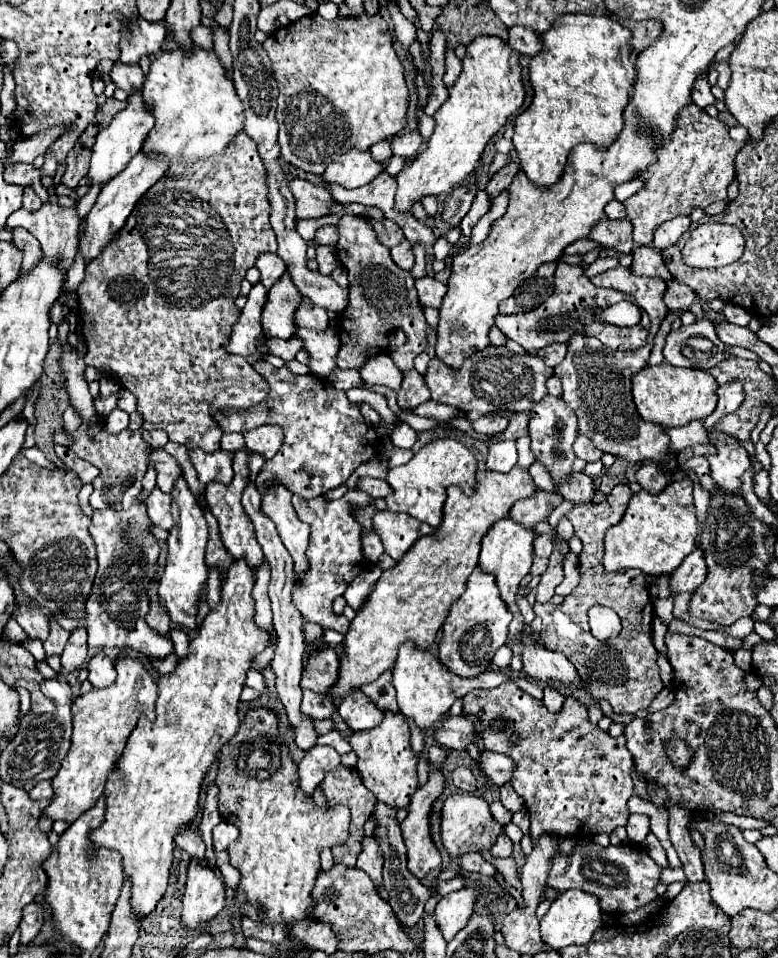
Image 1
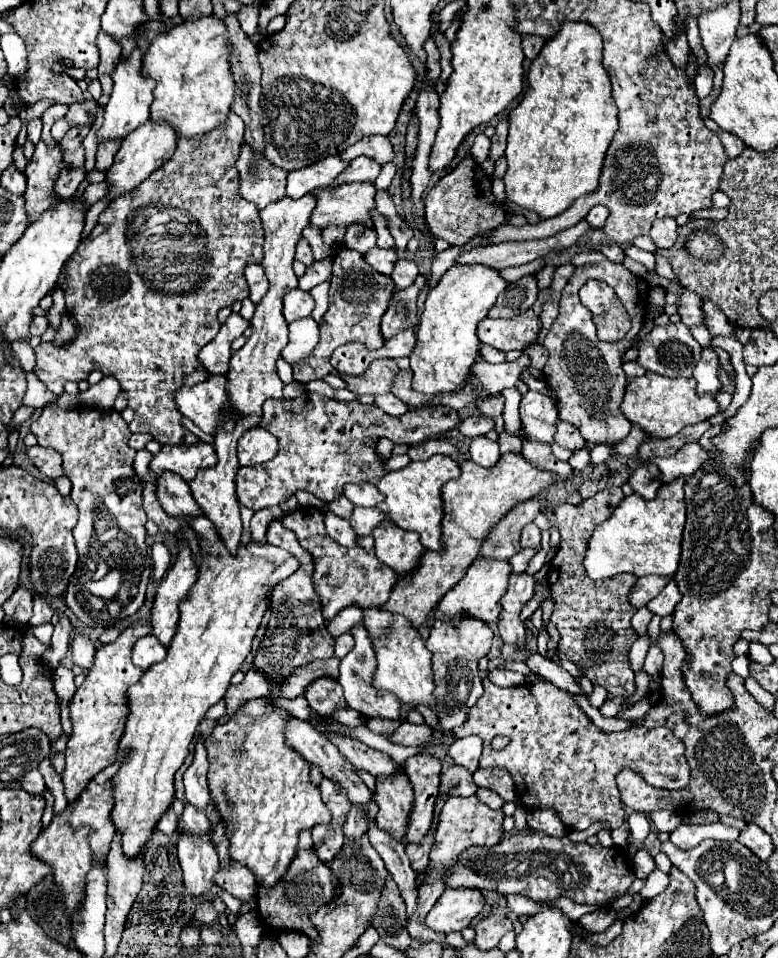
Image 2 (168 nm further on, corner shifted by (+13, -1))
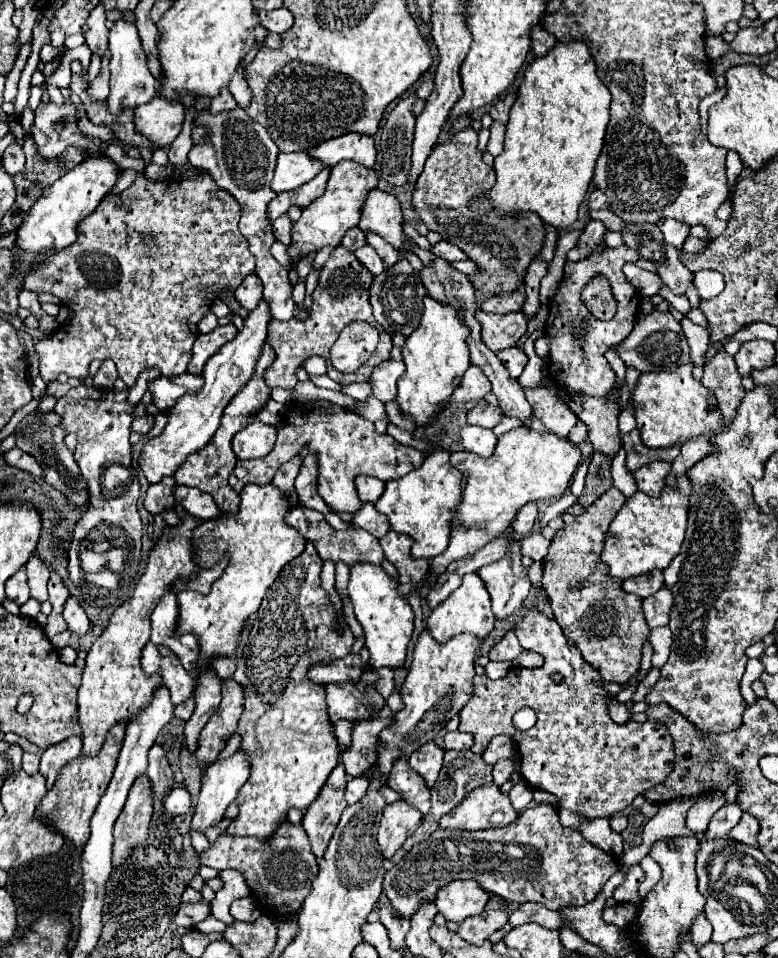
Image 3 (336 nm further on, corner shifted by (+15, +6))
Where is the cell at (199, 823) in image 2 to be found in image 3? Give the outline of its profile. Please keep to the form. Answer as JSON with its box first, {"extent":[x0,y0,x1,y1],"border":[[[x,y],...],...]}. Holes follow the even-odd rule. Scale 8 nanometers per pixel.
{"extent":[164,787,190,815],"border":[[[174,787],[174,791],[170,791],[170,795],[168,795],[168,799],[164,799],[164,807],[172,815],[188,813],[190,811],[190,793],[182,787]]]}

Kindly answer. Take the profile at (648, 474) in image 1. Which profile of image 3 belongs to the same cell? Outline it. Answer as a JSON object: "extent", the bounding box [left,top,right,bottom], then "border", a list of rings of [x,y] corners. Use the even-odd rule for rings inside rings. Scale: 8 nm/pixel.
{"extent":[634,461,670,497],"border":[[[654,461],[640,467],[638,471],[634,471],[638,489],[650,497],[658,497],[660,489],[664,487],[664,477],[668,475],[668,471],[670,471],[670,463],[666,461]]]}

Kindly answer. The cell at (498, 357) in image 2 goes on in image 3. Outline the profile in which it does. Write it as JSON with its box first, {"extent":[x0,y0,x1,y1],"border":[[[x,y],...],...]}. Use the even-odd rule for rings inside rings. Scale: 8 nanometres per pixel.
{"extent":[496,347,528,381],"border":[[[510,347],[510,349],[498,351],[496,357],[504,363],[504,367],[508,369],[508,373],[510,373],[510,377],[512,377],[514,381],[522,375],[522,371],[524,371],[524,367],[526,367],[526,363],[528,363],[526,353],[524,353],[522,349],[518,349],[518,347]]]}

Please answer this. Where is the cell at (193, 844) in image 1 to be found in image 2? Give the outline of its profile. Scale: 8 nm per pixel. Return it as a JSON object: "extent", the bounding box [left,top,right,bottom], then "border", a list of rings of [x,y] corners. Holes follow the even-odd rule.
{"extent":[156,798,184,834],"border":[[[174,798],[174,802],[170,804],[170,810],[166,810],[166,814],[158,820],[156,830],[164,832],[164,834],[174,834],[178,830],[178,818],[182,814],[182,808],[184,808],[184,802]]]}

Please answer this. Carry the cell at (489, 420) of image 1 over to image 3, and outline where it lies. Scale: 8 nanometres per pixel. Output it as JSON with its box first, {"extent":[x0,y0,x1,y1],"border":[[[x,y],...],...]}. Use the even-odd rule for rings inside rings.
{"extent":[468,401,502,429],"border":[[[486,401],[484,403],[476,403],[470,411],[468,411],[468,425],[480,425],[480,427],[488,427],[492,429],[494,425],[498,425],[502,419],[502,411],[500,407],[492,407]]]}

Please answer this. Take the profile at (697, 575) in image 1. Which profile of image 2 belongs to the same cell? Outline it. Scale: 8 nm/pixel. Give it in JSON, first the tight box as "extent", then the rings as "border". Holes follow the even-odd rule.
{"extent":[648,580,680,618],"border":[[[670,580],[670,582],[666,584],[666,588],[664,588],[652,602],[648,602],[648,610],[650,610],[652,614],[658,614],[658,616],[664,618],[664,616],[668,616],[668,614],[674,612],[674,608],[676,608],[678,602],[680,602],[678,586],[676,586],[674,580]]]}

